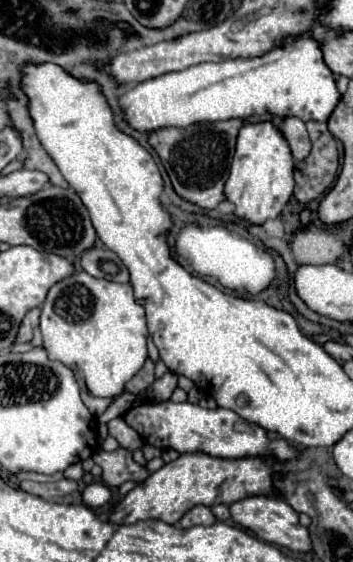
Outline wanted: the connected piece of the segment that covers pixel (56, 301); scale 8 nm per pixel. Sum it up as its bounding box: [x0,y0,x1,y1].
[41,271,147,397]

